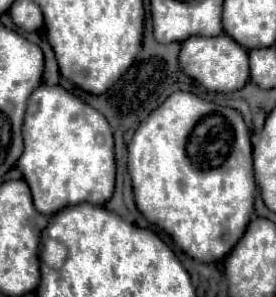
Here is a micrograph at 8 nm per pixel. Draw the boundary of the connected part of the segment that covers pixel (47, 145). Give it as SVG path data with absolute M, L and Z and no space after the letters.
M41 84L27 102L23 124L25 148L17 168L29 182L35 208L53 216L57 210L77 202L103 206L115 190L113 130L103 114L63 90L61 86Z

